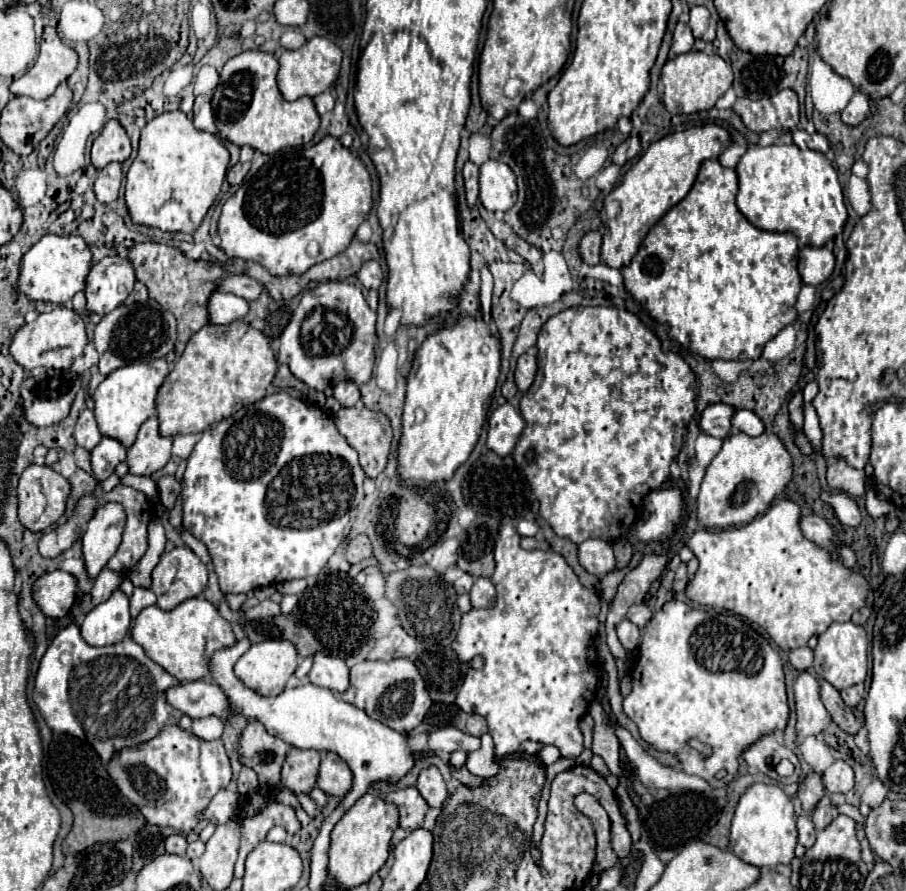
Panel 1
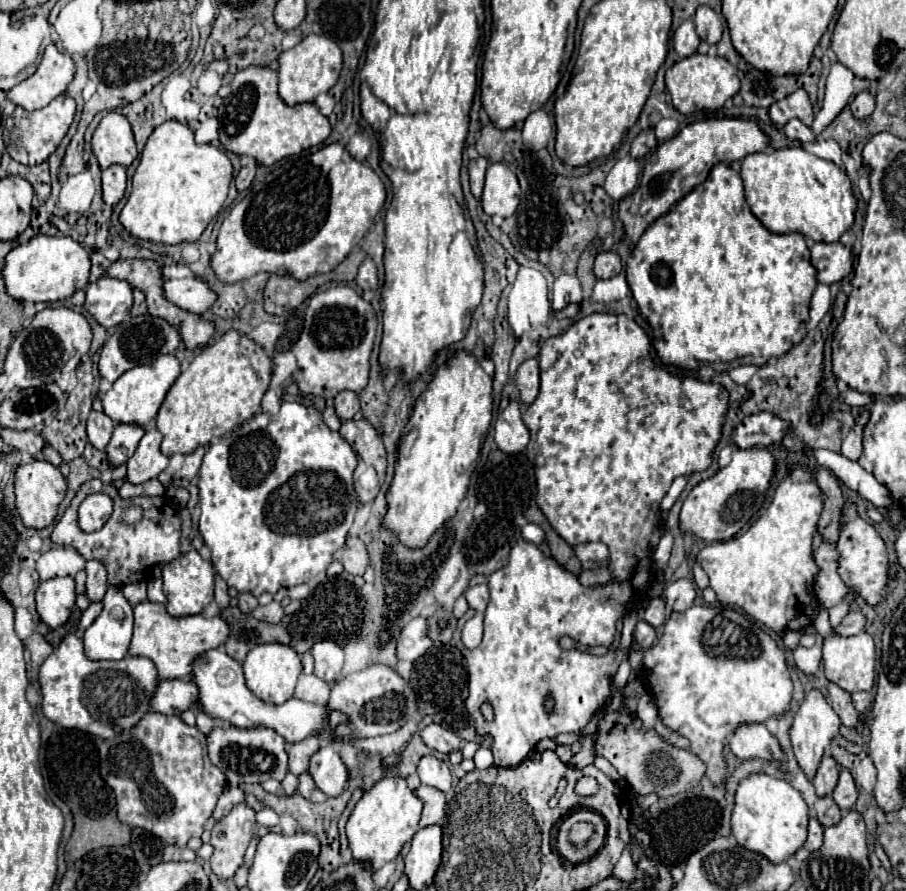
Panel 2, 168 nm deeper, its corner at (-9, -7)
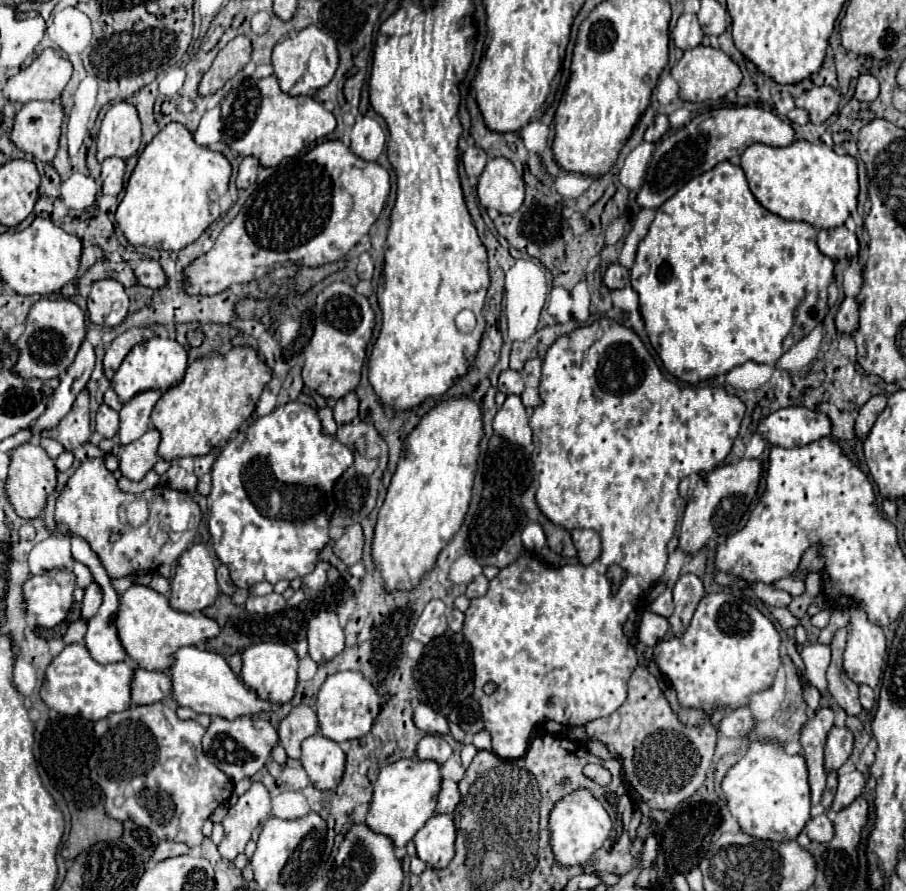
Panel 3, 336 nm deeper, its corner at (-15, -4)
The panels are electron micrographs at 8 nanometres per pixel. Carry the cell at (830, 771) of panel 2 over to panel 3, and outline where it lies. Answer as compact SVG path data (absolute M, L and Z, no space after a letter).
M832 727L832 731L828 733L824 757L826 773L838 771L848 761L850 753L852 753L852 733L846 727Z

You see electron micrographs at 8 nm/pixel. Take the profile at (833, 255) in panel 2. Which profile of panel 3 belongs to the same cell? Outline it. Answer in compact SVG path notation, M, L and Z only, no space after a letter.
M844 225L836 229L822 229L818 233L818 247L830 259L852 259L858 253L856 235L850 233Z

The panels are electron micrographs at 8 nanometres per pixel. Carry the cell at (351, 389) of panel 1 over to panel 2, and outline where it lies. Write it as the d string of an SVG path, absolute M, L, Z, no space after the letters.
M340 392L336 398L334 398L334 408L336 408L336 414L342 422L346 420L352 420L358 412L360 412L360 400L354 392Z

